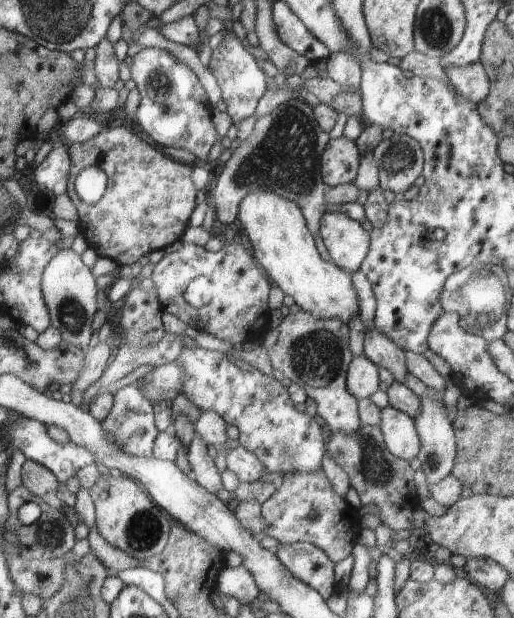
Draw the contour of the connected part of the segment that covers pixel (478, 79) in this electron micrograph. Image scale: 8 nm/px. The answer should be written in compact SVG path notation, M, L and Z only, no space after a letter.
M480 62L462 67L451 65L451 67L445 67L444 70L457 93L469 97L471 101L479 104L489 95L489 77Z

